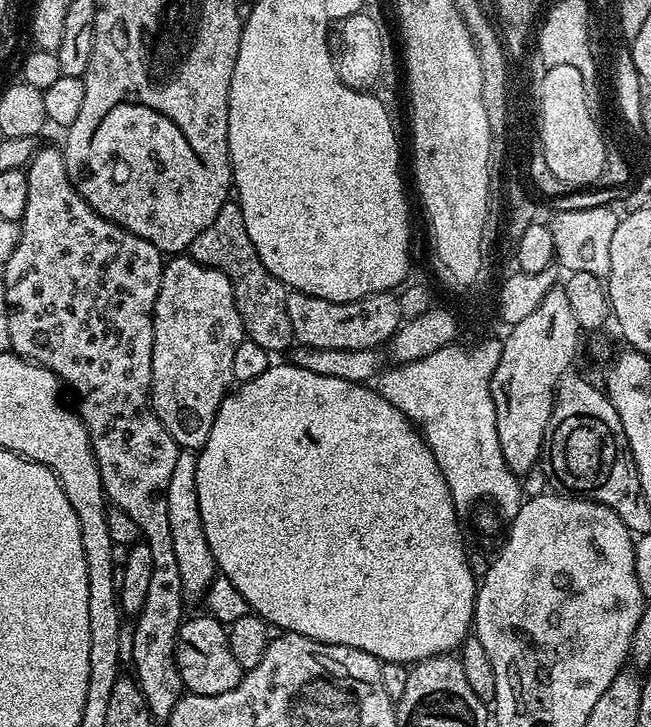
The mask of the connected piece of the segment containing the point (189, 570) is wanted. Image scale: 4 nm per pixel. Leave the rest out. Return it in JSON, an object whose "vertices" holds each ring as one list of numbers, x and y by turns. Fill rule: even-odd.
{"vertices":[[181,451,178,462,174,462,174,474,170,474,170,486,168,487,170,535,174,538,174,554,178,557,182,586,189,597,196,595,199,597,207,592,210,582,218,575,216,559,214,554,210,554,210,542,206,542,206,530,202,530,202,514,198,514,196,458,195,451]]}

